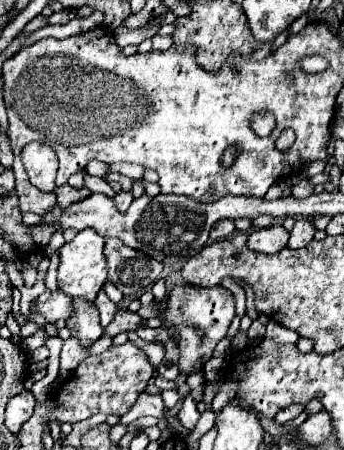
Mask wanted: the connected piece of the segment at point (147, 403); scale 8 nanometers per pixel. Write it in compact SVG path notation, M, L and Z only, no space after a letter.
M142 393L142 397L138 397L138 401L134 403L134 407L120 419L120 423L122 425L130 425L132 421L136 421L136 419L140 419L140 417L148 417L148 415L152 415L152 417L156 417L156 419L165 418L170 420L166 411L164 411L166 407L164 407L164 401L162 401L162 397L160 395L148 395L148 393Z

